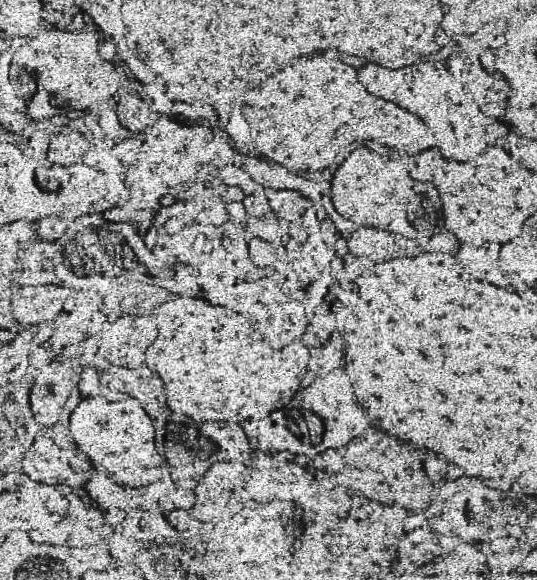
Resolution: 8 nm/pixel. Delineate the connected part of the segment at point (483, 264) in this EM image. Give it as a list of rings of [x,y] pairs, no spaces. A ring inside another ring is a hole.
[[[489,243],[483,247],[463,245],[457,257],[475,279],[503,287],[505,279],[499,271],[499,251],[501,251],[499,243]]]

